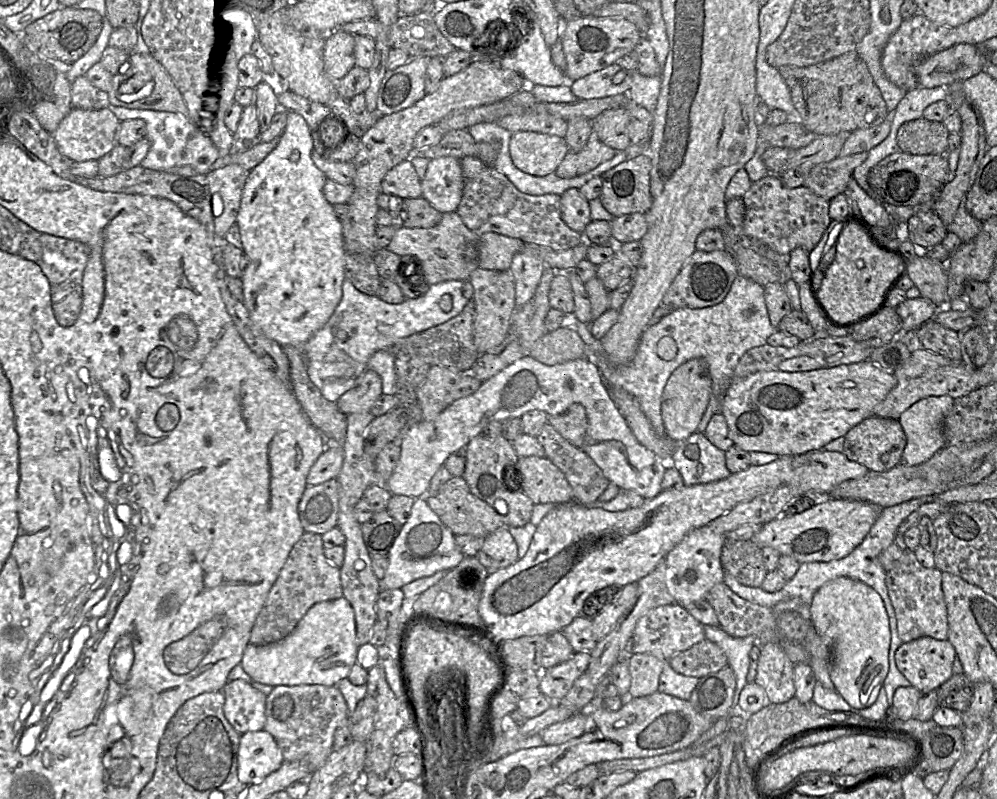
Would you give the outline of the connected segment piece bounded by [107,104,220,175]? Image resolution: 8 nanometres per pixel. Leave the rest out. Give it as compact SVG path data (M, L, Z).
M109 104L107 108L121 121L130 119L142 119L146 124L146 138L150 141L150 148L140 165L153 170L167 171L182 166L192 167L197 174L209 173L209 167L220 157L220 152L209 136L199 127L193 124L188 116L175 112L129 109Z

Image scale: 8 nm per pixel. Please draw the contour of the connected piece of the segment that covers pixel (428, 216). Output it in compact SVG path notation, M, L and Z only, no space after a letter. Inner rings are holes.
M407 198L401 204L401 222L409 228L430 228L440 222L442 213L426 199Z

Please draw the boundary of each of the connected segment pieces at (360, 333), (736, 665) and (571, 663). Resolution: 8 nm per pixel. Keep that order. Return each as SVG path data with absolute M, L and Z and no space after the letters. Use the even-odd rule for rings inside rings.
M345 278L342 284L342 298L333 314L325 325L315 332L301 347L307 361L307 373L310 380L317 386L326 399L337 402L345 392L356 386L357 380L368 369L368 361L374 353L390 348L401 338L445 323L459 315L470 301L462 293L464 282L463 280L439 282L429 285L427 291L420 297L413 299L406 298L402 303L390 304L381 300L378 296L371 296L360 292ZM444 294L450 295L452 300L452 308L448 312L443 311L438 303Z
M704 626L706 639L717 644L726 654L728 666L731 667L736 678L736 689L733 698L732 708L737 710L739 696L747 684L747 674L750 664L750 650L753 646L759 645L755 636L733 637L726 633L720 626Z
M576 652L567 661L543 670L539 691L553 702L562 700L574 682L586 671L590 662L590 652Z

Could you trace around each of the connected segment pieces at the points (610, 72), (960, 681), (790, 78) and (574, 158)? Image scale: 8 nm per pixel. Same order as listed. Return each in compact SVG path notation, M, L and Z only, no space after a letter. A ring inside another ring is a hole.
M617 63L611 64L579 80L570 82L570 89L578 100L601 99L619 94L628 94L632 85L633 71L627 71L623 82L616 85L612 82L612 79L620 70L622 68Z
M964 673L953 674L936 691L938 707L946 707L964 713L972 702L974 683Z
M856 51L807 67L778 68L798 111L798 120L817 136L878 126L889 115L886 103L866 63Z
M592 130L584 148L578 152L568 151L555 174L559 178L573 178L593 170L616 154L617 151L601 142Z

